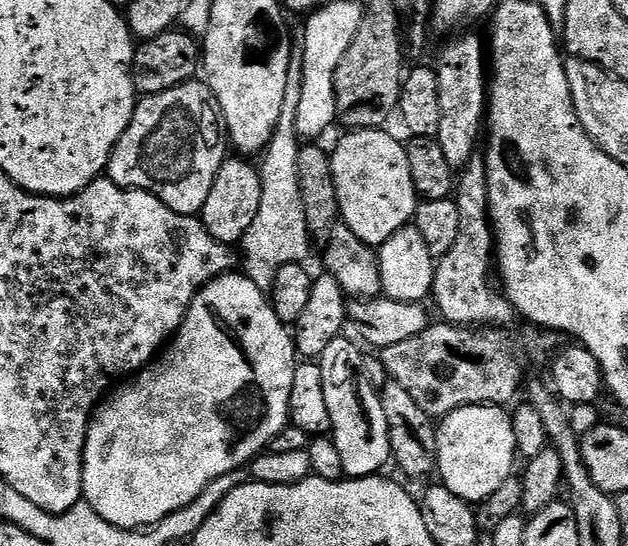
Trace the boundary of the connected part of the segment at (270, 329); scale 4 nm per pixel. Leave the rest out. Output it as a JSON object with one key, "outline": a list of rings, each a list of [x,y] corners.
{"outline":[[[233,270],[205,284],[188,307],[186,318],[180,323],[180,329],[167,347],[152,363],[141,368],[131,378],[125,379],[119,386],[113,387],[97,404],[88,424],[88,437],[84,443],[83,499],[99,516],[106,518],[106,522],[129,530],[147,530],[162,518],[174,514],[174,510],[182,510],[182,506],[186,506],[186,502],[194,502],[194,498],[198,498],[198,494],[202,494],[202,490],[206,490],[206,486],[214,482],[214,478],[222,478],[222,474],[240,472],[243,464],[244,467],[251,465],[252,461],[271,445],[273,438],[283,428],[289,427],[290,386],[294,386],[297,363],[293,333],[280,321],[278,314],[274,314],[272,301],[266,292],[259,289],[248,276]]]}

